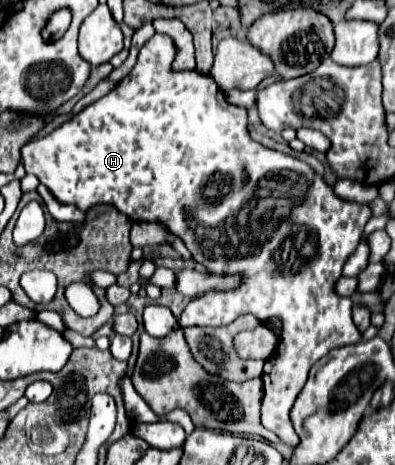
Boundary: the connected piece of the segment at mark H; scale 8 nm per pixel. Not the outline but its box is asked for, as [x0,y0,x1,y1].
[21,35,373,447]

